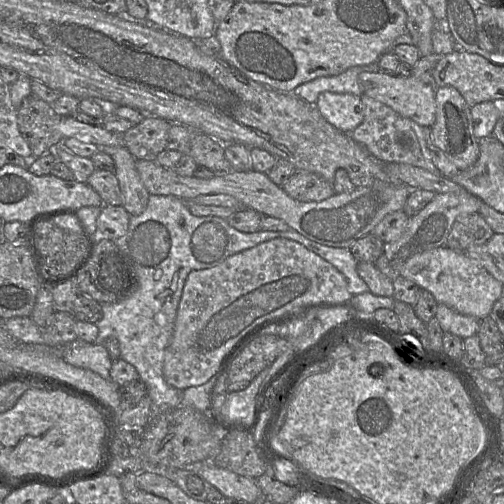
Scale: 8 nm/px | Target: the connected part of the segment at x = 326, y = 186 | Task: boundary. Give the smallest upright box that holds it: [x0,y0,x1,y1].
[281,171,335,202]

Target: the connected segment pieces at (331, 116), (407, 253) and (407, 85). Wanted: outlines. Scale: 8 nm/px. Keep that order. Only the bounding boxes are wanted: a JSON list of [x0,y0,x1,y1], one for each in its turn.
[[315,92,364,133],[375,190,483,278],[358,72,436,127]]

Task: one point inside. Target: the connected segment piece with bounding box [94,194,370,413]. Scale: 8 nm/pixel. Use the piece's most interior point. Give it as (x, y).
(163, 244)

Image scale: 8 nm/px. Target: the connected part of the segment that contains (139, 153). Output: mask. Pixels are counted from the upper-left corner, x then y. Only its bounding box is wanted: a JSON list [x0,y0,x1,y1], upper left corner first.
[123,115,171,160]

